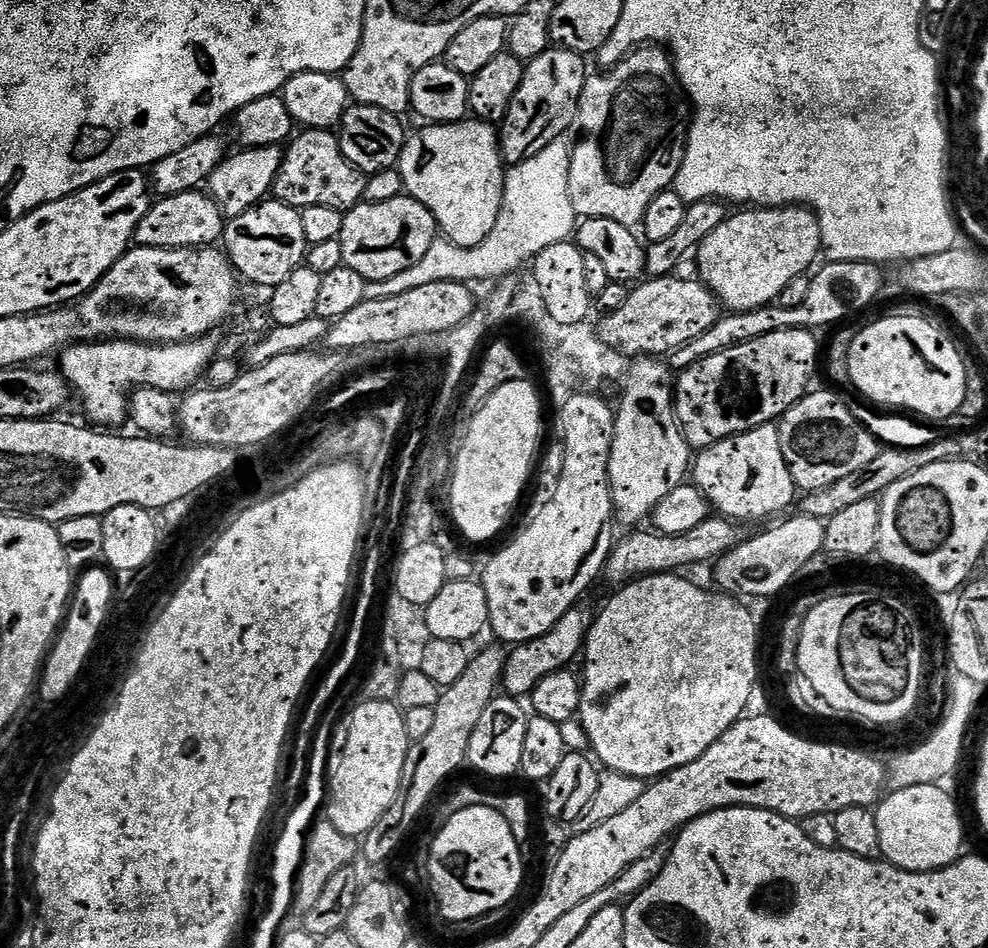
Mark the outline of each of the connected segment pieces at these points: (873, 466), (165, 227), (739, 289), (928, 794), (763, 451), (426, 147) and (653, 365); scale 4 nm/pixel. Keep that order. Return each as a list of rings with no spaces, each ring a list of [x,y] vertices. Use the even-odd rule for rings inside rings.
[[[940,438],[937,439],[935,444],[927,444],[925,448],[894,448],[888,446],[878,454],[878,458],[874,458],[874,462],[870,462],[870,466],[858,470],[858,474],[849,474],[847,478],[834,482],[834,486],[826,486],[817,492],[807,493],[799,501],[798,508],[803,515],[826,522],[830,518],[834,518],[834,514],[842,514],[848,507],[854,506],[858,502],[883,497],[884,492],[890,486],[894,486],[894,482],[902,482],[902,478],[914,474],[914,470],[922,470],[922,466],[930,466],[934,462],[942,462],[943,460],[955,460],[959,456],[960,440],[956,438],[954,440]]]
[[[202,190],[161,197],[142,218],[133,241],[143,248],[182,249],[215,245],[222,237],[226,217],[215,199]]]
[[[789,206],[787,208],[758,208],[753,207],[751,210],[740,210],[737,214],[729,215],[726,222],[722,222],[722,226],[718,226],[718,230],[714,230],[714,234],[710,234],[710,238],[706,238],[706,242],[702,242],[698,249],[698,257],[700,256],[700,273],[699,279],[707,284],[708,289],[714,293],[720,300],[721,305],[725,309],[731,310],[733,313],[753,312],[756,308],[767,308],[773,302],[779,301],[780,295],[788,286],[799,276],[805,275],[817,263],[815,262],[819,256],[822,256],[822,245],[820,242],[820,223],[816,217],[816,213],[811,208],[803,206]]]
[[[940,784],[910,786],[889,791],[875,809],[883,859],[907,872],[936,872],[962,855],[964,824],[950,793]]]
[[[775,423],[763,424],[749,432],[726,438],[703,449],[695,457],[690,476],[709,505],[719,515],[737,522],[757,522],[779,517],[798,500],[798,489],[782,454],[780,429]]]
[[[465,118],[459,124],[433,124],[431,127],[424,126],[421,132],[416,132],[407,137],[404,141],[404,149],[400,155],[400,163],[398,165],[402,178],[404,179],[404,190],[412,199],[422,202],[422,206],[426,206],[426,210],[430,210],[430,214],[436,220],[437,229],[452,243],[462,246],[463,248],[473,248],[478,246],[490,234],[490,230],[494,230],[494,226],[500,217],[500,205],[504,203],[504,178],[506,175],[506,165],[504,158],[500,154],[500,141],[498,132],[495,127],[491,128],[491,123],[477,120],[475,118]]]
[[[640,358],[635,361],[636,364],[627,369],[626,379],[623,381],[624,384],[624,397],[620,400],[620,408],[615,409],[616,413],[616,425],[614,426],[614,438],[612,439],[612,449],[610,450],[610,466],[608,467],[608,473],[610,474],[610,490],[612,491],[612,506],[615,515],[624,524],[636,524],[632,526],[640,526],[640,524],[651,517],[652,512],[657,506],[660,505],[662,500],[670,494],[670,490],[674,490],[680,484],[685,483],[686,477],[690,472],[690,449],[687,442],[684,441],[684,431],[680,428],[680,423],[676,421],[676,409],[674,407],[674,372],[671,367],[663,359],[660,358]]]

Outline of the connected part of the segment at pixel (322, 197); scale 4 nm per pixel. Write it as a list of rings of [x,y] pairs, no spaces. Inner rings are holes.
[[[309,128],[301,133],[301,136],[293,135],[284,148],[284,161],[272,187],[275,199],[297,210],[330,206],[345,213],[349,208],[357,208],[364,200],[368,176],[342,154],[339,135],[326,128]]]

